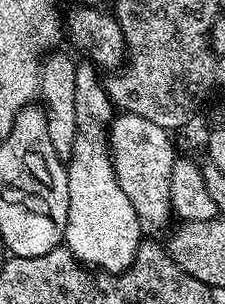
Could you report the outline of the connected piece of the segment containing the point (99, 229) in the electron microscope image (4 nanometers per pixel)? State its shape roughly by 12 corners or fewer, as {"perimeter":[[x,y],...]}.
{"perimeter":[[76,65],[64,244],[89,269],[134,262],[142,221],[114,174],[114,105]]}

